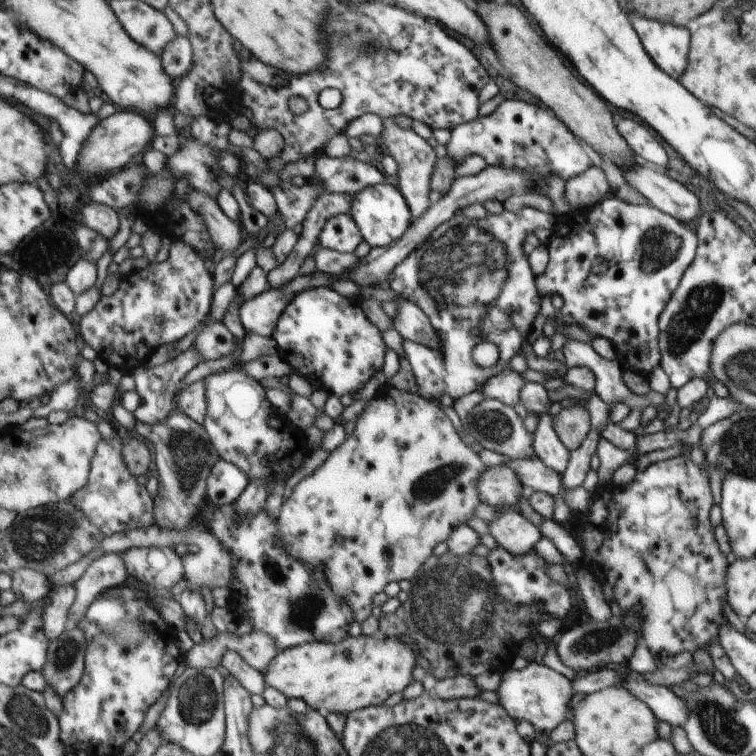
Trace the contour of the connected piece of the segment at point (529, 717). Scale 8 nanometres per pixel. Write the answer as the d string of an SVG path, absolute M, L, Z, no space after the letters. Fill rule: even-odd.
M527 663L525 668L518 671L511 667L507 668L500 675L496 694L499 698L499 705L503 706L507 714L515 717L516 721L527 720L539 737L550 733L563 720L571 721L574 718L574 712L571 712L571 706L569 706L569 700L571 700L569 680L553 672L543 663Z

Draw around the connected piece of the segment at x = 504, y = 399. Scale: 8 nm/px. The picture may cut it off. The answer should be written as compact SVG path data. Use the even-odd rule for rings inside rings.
M505 368L494 377L489 378L480 391L484 398L497 399L503 404L513 406L519 402L518 396L525 383L521 373Z

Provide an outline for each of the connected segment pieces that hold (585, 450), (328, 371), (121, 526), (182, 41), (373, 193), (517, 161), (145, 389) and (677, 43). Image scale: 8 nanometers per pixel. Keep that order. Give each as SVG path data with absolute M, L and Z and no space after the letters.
M591 428L589 436L583 440L579 449L569 451L569 458L562 472L561 490L562 493L566 490L578 487L585 478L591 462L591 456L596 453L596 444L600 438L600 431Z
M315 287L299 291L283 309L276 322L272 336L277 344L277 354L290 366L291 370L316 388L340 397L342 394L355 395L367 382L371 382L373 372L381 370L385 344L379 330L367 322L361 308L351 304L351 299L339 295L331 287Z
M115 438L112 442L102 440L92 461L90 481L85 488L75 493L71 500L106 536L113 536L115 532L149 528L154 525L154 498L151 498L151 494L147 492L144 485L139 484L137 477L129 472L123 460L119 438Z
M177 36L165 46L165 52L160 57L163 70L171 80L179 76L184 77L193 65L193 48L189 38Z
M383 182L368 186L350 196L350 216L354 219L360 234L363 235L363 240L370 248L387 246L407 232L407 226L409 226L408 204L403 202L401 195L393 186L387 186Z
M505 99L490 114L474 118L473 121L451 129L450 139L445 145L446 156L454 162L455 168L469 155L479 155L486 164L491 166L524 170L536 179L546 179L549 175L557 175L562 181L566 181L591 166L587 154L579 148L580 144L577 144L577 140L573 140L573 136L567 132L567 129L557 120L557 116L551 116L549 108L540 108L522 101Z
M192 345L172 361L167 361L156 367L146 365L131 372L136 391L140 396L140 404L134 411L138 420L152 427L167 419L171 411L176 408L175 394L177 394L179 382L183 380L183 376L187 376L193 368L199 366L199 362L203 361L204 356L196 349L195 345Z
M653 19L632 20L634 30L652 61L671 78L680 79L688 66L689 31L685 27L674 27Z

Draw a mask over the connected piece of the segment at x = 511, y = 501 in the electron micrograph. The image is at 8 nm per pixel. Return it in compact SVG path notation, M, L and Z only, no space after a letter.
M507 465L486 468L477 488L479 500L496 507L515 505L526 493L516 472Z

